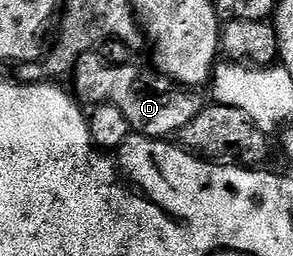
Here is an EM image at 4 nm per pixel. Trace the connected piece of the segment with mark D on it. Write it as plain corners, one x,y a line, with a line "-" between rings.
93,51
76,58
74,96
88,107
107,104
118,107
118,111
126,115
126,123
133,134
157,139
171,138
179,134
180,129
194,119
194,115
204,110
205,98
200,98
195,88
178,85
152,67
143,73
136,65
111,65
98,54

